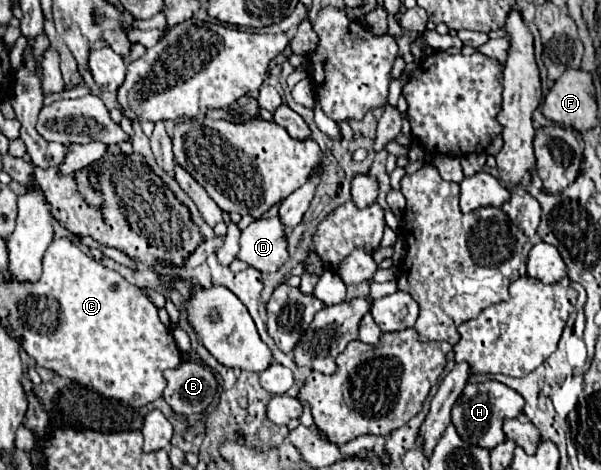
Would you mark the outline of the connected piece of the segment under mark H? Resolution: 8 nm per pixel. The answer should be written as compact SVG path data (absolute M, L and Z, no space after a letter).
M488 380L482 384L468 384L460 400L452 408L452 424L456 426L458 434L466 438L466 442L474 442L476 446L492 450L498 442L506 438L502 432L502 420L516 418L522 412L522 406L524 406L522 396L500 382Z

